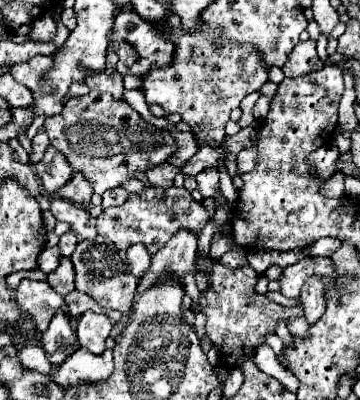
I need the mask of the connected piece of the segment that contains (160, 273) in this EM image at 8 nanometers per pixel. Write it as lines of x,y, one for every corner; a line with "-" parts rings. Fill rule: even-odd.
179,230
163,250
159,250
153,256
151,270
141,278
141,284
137,288
137,296
143,294
147,288
153,286
155,280
173,276
177,280
183,280
187,272
195,266
195,254
197,254
197,236
191,234
191,230

